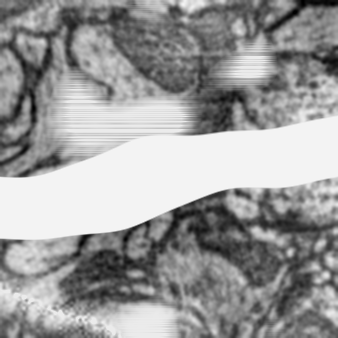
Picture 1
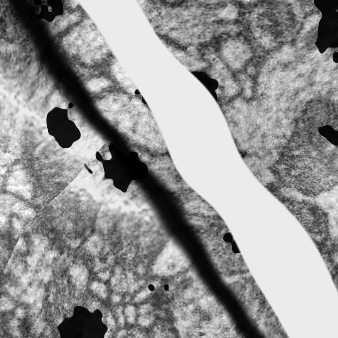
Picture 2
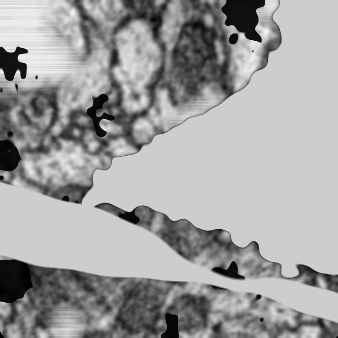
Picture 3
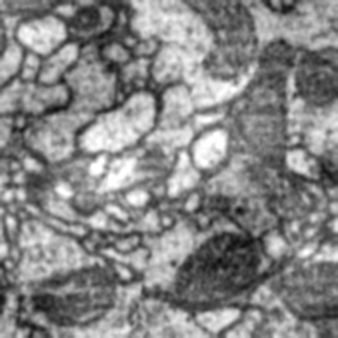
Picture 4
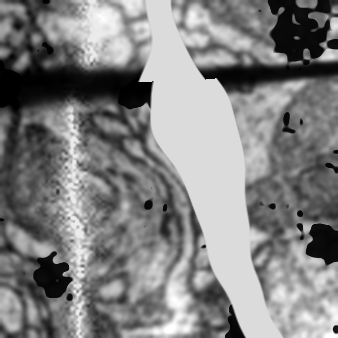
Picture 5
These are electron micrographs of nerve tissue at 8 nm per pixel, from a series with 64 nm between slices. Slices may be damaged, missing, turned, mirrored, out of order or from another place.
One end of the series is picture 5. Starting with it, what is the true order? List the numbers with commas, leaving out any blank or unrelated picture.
5, 1, 3, 4, 2

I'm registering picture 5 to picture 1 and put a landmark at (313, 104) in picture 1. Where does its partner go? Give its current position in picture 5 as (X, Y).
(313, 305)

